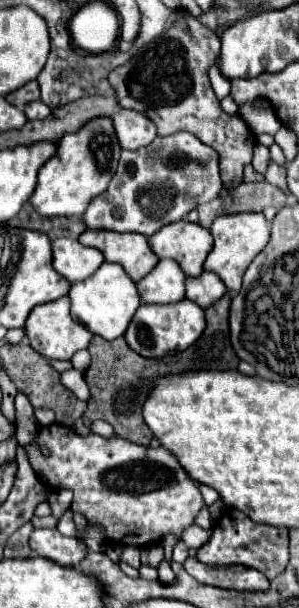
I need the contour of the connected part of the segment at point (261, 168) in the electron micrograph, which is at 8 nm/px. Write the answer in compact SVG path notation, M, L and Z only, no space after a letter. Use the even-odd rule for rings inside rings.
M258 143L258 145L254 147L252 167L254 167L258 173L264 173L266 167L268 167L268 163L270 163L270 151L268 151L268 147L264 147L264 145Z

